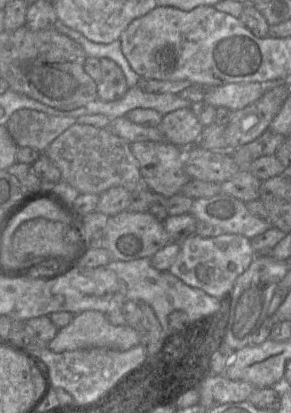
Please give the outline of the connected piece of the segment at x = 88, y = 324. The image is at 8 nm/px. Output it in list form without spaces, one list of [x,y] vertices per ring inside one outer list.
[[[97,310],[75,314],[72,321],[59,328],[48,348],[56,353],[91,347],[126,351],[140,344],[140,332],[129,325],[113,325],[107,315]]]

